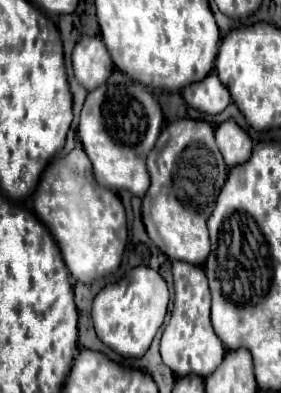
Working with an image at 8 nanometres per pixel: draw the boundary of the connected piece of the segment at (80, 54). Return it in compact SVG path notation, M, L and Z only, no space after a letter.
M98 35L84 37L76 43L72 51L72 65L78 83L88 91L104 83L114 69L110 53Z

